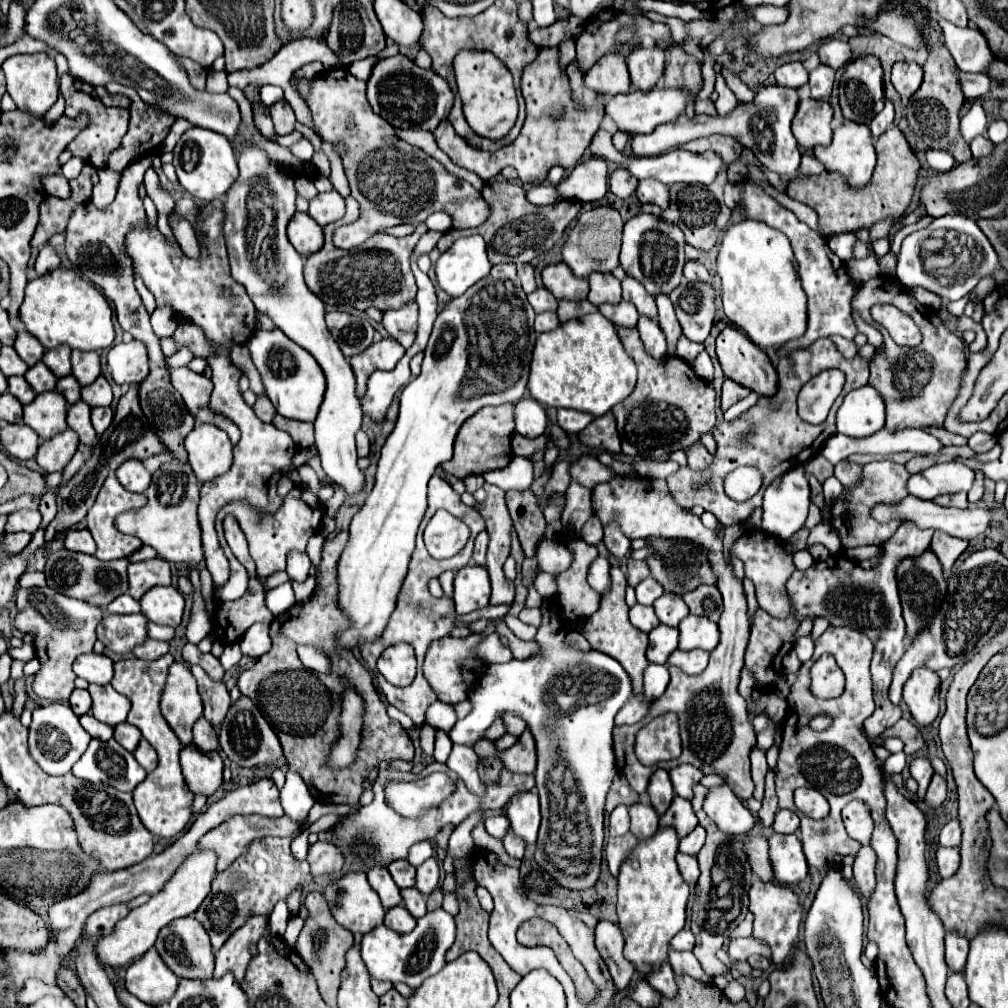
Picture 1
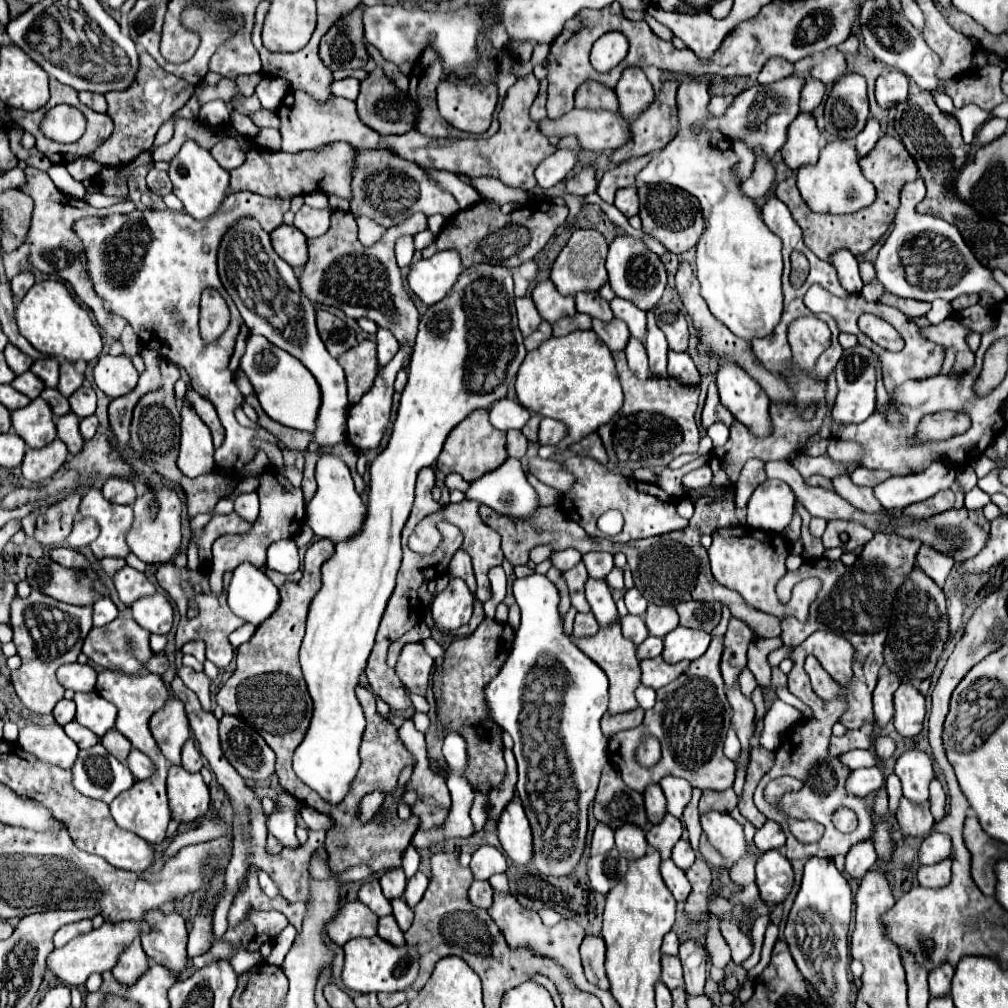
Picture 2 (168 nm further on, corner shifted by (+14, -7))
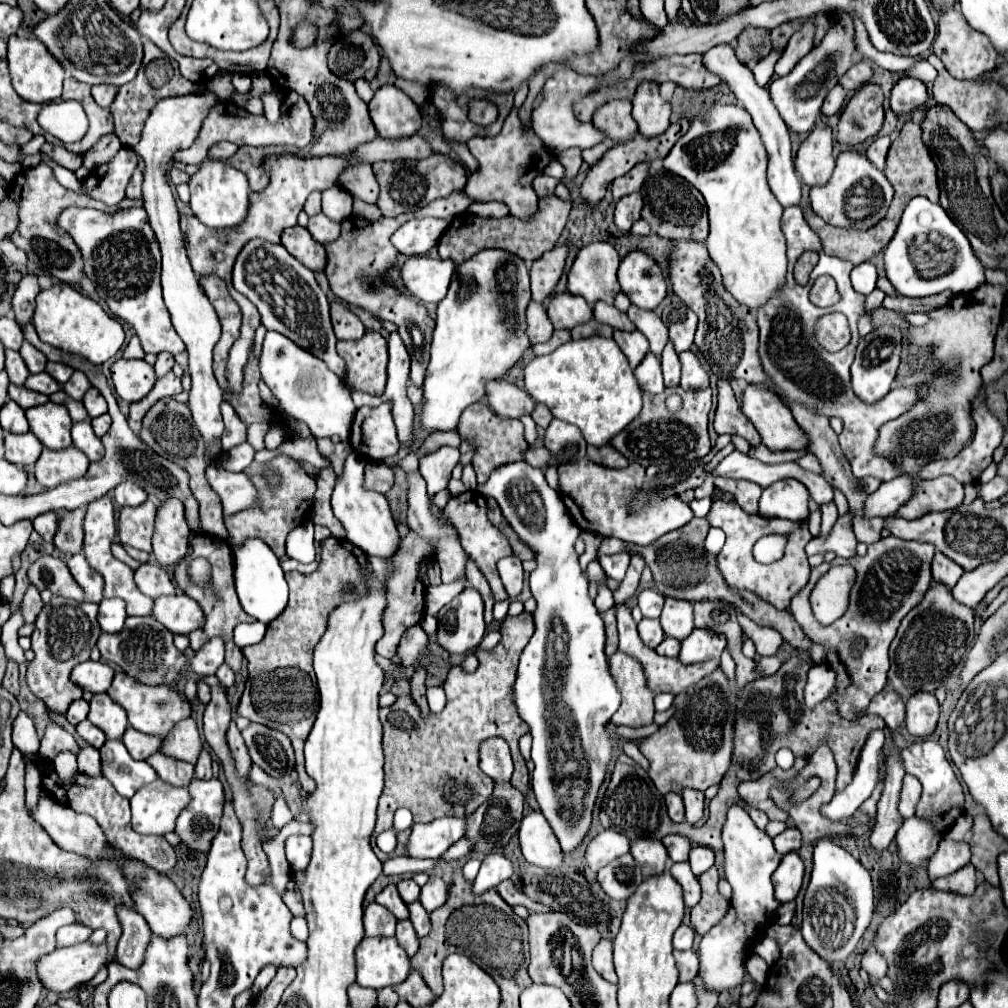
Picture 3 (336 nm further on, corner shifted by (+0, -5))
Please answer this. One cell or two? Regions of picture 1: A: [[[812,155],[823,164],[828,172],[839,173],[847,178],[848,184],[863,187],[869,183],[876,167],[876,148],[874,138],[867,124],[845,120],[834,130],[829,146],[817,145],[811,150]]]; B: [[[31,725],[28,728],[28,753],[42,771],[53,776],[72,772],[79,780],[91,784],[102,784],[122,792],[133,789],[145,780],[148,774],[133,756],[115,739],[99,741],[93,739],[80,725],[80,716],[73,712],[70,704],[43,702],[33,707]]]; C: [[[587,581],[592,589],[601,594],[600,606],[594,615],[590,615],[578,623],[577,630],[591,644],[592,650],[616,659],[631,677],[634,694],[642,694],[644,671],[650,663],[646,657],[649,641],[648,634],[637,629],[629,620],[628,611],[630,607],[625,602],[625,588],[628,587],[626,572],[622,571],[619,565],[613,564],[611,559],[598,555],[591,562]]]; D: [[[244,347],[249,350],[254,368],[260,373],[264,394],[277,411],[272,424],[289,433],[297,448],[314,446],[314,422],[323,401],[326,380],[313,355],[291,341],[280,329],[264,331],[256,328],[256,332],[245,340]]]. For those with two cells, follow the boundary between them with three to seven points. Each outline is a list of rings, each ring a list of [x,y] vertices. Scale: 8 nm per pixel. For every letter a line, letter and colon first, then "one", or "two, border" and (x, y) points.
A: one
B: two, border (91, 737), (86, 748), (72, 766), (72, 771)
C: two, border (613, 564), (609, 568), (610, 584), (601, 594)
D: two, border (278, 415), (281, 414), (287, 418), (313, 422)

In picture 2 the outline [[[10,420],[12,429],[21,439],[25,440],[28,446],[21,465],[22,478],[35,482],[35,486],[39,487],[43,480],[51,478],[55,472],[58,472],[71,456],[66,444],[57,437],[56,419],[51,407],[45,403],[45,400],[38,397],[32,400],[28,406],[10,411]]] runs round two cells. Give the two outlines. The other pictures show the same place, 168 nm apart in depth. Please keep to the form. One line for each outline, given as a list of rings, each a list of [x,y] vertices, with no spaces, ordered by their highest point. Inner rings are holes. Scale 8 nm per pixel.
[[[41,397],[35,398],[24,408],[10,411],[12,429],[21,439],[25,440],[28,448],[40,449],[51,444],[57,438],[56,419],[49,404],[45,403]]]
[[[59,437],[44,448],[28,448],[22,460],[22,478],[35,482],[35,486],[39,487],[43,480],[51,478],[58,472],[70,456],[69,449]]]

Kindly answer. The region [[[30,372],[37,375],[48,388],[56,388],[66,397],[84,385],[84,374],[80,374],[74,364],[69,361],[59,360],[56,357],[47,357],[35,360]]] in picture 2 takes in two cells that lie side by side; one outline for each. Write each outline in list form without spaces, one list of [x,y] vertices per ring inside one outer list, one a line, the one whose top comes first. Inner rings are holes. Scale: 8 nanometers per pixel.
[[[47,357],[35,360],[30,372],[37,375],[48,388],[56,388],[59,383],[60,360],[56,357]]]
[[[60,360],[60,375],[57,390],[66,397],[72,396],[73,392],[84,385],[84,374],[80,374],[74,364],[69,361]]]

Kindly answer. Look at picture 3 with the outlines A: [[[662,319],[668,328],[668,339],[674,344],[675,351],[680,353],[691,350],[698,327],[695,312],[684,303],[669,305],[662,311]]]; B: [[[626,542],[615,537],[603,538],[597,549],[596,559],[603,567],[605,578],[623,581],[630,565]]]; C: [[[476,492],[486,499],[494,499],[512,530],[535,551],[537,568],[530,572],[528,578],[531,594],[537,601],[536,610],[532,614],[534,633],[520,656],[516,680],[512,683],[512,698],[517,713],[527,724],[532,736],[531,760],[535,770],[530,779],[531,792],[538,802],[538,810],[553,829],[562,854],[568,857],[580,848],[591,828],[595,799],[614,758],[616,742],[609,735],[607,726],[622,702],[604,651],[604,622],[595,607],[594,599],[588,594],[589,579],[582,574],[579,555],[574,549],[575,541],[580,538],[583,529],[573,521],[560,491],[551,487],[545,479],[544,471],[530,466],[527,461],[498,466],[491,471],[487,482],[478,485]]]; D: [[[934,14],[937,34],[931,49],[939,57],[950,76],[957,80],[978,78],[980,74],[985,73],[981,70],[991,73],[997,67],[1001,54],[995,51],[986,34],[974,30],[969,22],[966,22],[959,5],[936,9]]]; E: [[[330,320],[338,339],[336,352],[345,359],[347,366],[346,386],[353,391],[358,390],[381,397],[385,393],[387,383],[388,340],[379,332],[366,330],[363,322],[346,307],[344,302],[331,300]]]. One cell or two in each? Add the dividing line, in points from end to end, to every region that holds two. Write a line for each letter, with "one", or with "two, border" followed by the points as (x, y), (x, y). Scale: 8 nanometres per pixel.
A: one
B: two, border (626, 550), (606, 554), (598, 559)
C: one
D: one
E: two, border (366, 330), (358, 339), (338, 340)

